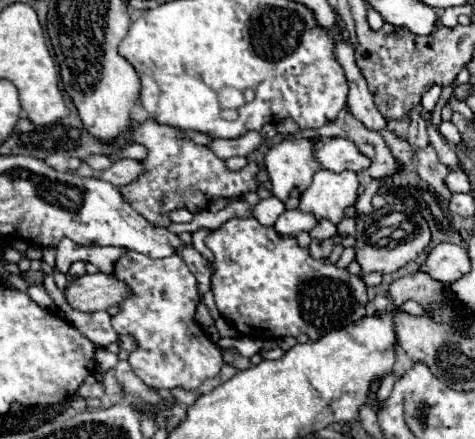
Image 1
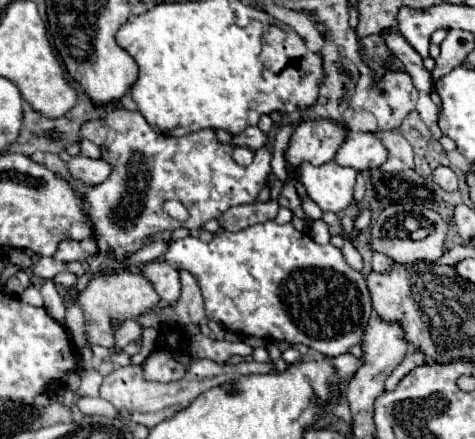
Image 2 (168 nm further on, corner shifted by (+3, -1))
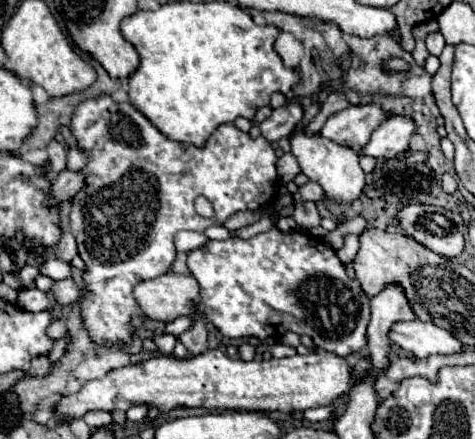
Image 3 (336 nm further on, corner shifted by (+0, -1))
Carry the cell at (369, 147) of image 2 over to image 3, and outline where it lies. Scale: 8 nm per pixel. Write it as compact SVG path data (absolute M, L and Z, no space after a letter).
M405 115L389 117L383 125L379 125L379 129L375 129L369 145L365 145L361 149L361 153L377 157L377 159L379 157L393 159L395 155L409 149L409 141L411 141L411 135L415 133L415 129L417 129L417 125L411 117L405 117Z

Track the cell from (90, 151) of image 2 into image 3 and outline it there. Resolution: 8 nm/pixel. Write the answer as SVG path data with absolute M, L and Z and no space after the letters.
M71 147L67 151L67 169L69 171L81 171L85 165L85 155L79 147Z

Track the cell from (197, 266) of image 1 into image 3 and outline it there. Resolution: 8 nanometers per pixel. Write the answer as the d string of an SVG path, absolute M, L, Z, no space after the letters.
M197 317L197 323L179 335L179 341L187 347L189 355L199 355L203 351L207 351L207 329L205 329L205 323Z

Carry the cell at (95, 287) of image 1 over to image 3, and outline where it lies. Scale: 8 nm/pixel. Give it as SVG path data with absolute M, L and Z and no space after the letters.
M165 273L163 277L141 281L133 295L149 319L165 323L193 315L201 305L199 285L193 275Z

